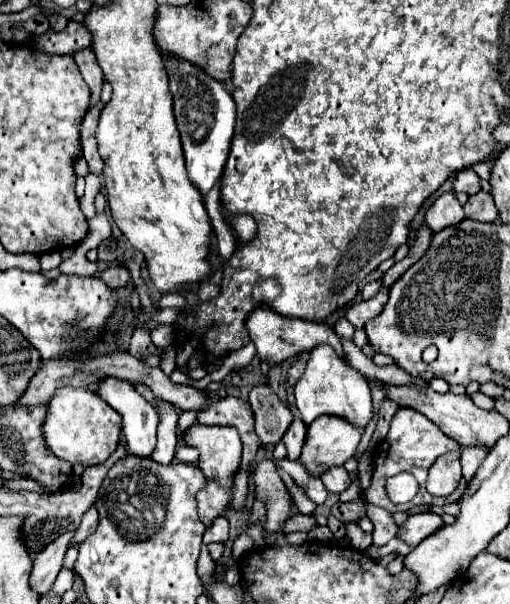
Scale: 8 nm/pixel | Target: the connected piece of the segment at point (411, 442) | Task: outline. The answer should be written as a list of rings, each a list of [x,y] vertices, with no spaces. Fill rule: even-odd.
[[[401,407],[393,421],[391,421],[391,429],[389,429],[389,435],[387,439],[383,441],[383,445],[379,447],[379,453],[377,453],[377,459],[375,459],[375,471],[373,471],[373,479],[371,479],[371,485],[369,489],[363,491],[365,499],[377,507],[383,507],[391,513],[397,513],[397,511],[409,511],[411,507],[415,505],[445,505],[445,503],[451,503],[451,501],[459,501],[465,493],[465,489],[469,487],[471,479],[475,477],[479,465],[483,463],[483,459],[487,457],[487,449],[483,447],[475,447],[475,449],[459,449],[459,445],[455,445],[455,441],[451,441],[433,421],[429,421],[427,417],[423,417],[421,413],[413,411],[413,409],[407,409],[407,407]],[[449,451],[459,451],[461,453],[461,465],[463,465],[463,479],[459,483],[459,487],[449,495],[449,497],[431,497],[425,489],[425,479],[427,479],[427,471],[429,467],[435,463],[435,459],[439,455],[445,455]],[[397,473],[411,473],[417,481],[419,481],[419,493],[413,501],[409,501],[407,505],[395,505],[389,501],[387,497],[387,491],[385,491],[385,481],[387,477],[391,475],[397,475]]]

